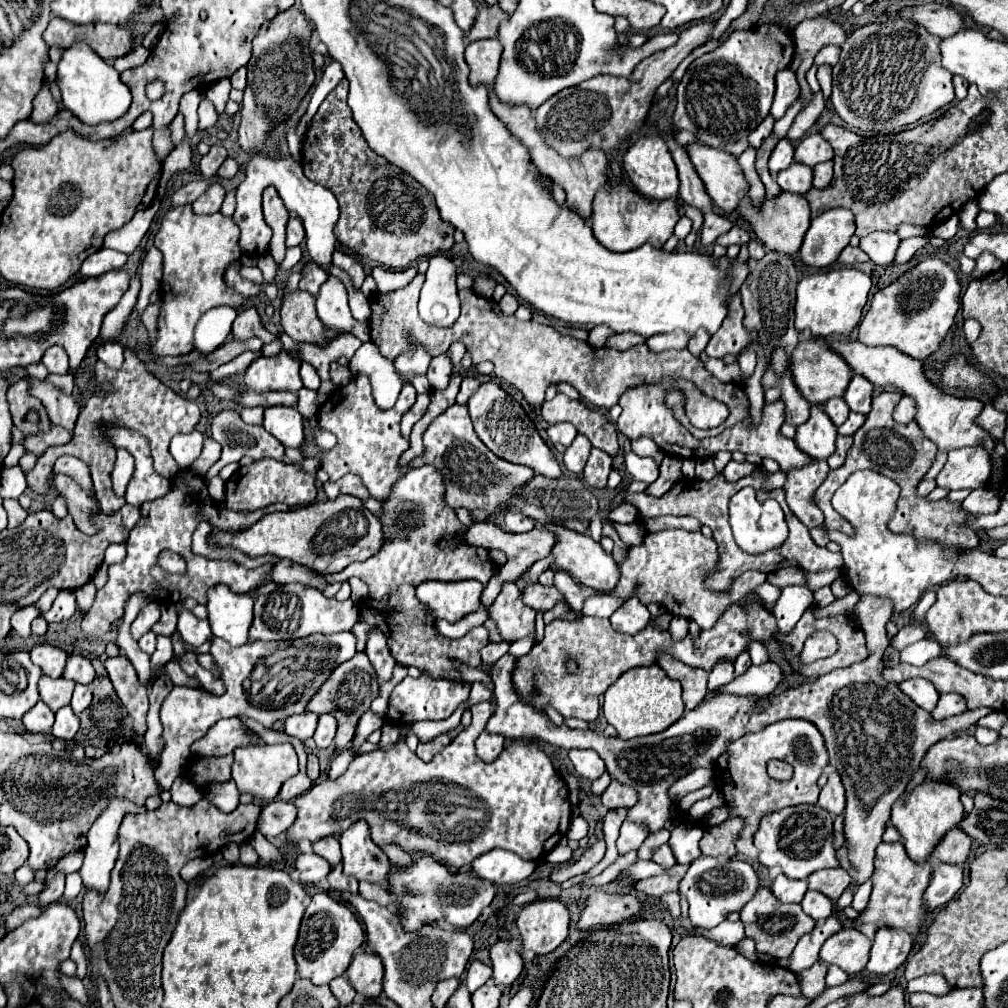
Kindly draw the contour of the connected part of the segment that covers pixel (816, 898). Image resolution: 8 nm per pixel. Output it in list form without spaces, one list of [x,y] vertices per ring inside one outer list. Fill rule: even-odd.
[[[808,891],[800,905],[814,921],[828,919],[832,915],[832,901],[826,895],[818,893],[818,891]]]

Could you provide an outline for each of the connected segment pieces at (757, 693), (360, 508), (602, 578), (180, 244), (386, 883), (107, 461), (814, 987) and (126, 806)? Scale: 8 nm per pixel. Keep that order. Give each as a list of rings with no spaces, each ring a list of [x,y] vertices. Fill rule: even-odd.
[[[768,661],[760,667],[750,667],[744,675],[736,677],[734,681],[714,689],[714,691],[708,691],[706,695],[706,701],[710,697],[716,697],[716,695],[722,695],[722,693],[730,693],[730,695],[752,695],[752,697],[762,697],[762,695],[768,695],[774,691],[774,687],[782,681],[782,669],[778,663],[774,661]]]
[[[340,495],[336,501],[314,501],[286,513],[264,515],[260,521],[240,531],[212,529],[208,535],[210,547],[232,547],[248,557],[276,555],[306,565],[322,575],[338,573],[354,561],[366,561],[382,549],[382,541],[380,519],[364,507],[362,499],[352,495]]]
[[[534,521],[534,527],[538,527],[538,529],[550,529],[558,537],[558,545],[554,545],[554,549],[550,551],[552,557],[554,557],[554,567],[556,569],[566,571],[568,575],[572,575],[574,579],[578,579],[582,585],[588,585],[592,589],[610,591],[616,585],[616,581],[618,581],[618,565],[616,565],[616,561],[590,535],[574,533],[570,529],[558,527],[558,525],[540,525],[538,521]]]
[[[186,205],[170,209],[164,215],[162,225],[154,237],[154,245],[164,255],[162,291],[172,291],[176,297],[164,299],[164,307],[158,319],[158,339],[152,343],[152,353],[160,357],[176,357],[190,353],[194,347],[194,327],[208,309],[218,305],[230,305],[238,309],[246,303],[244,297],[234,293],[224,283],[224,271],[228,263],[242,257],[238,237],[238,225],[232,221],[232,217],[224,216],[220,212],[196,215],[192,207]]]
[[[356,821],[346,833],[342,833],[340,845],[346,875],[390,889],[392,863],[388,855],[372,841],[366,821]]]
[[[126,347],[124,349],[124,365],[120,371],[106,367],[104,363],[98,361],[94,375],[100,381],[110,381],[110,385],[114,385],[114,393],[102,393],[102,397],[90,397],[84,405],[84,409],[80,411],[80,417],[76,421],[74,427],[74,437],[62,445],[62,447],[50,447],[42,457],[38,457],[36,467],[26,475],[28,479],[28,487],[38,493],[38,495],[48,495],[52,487],[52,471],[56,459],[62,455],[74,455],[78,459],[82,459],[90,471],[92,471],[92,479],[96,485],[96,495],[100,501],[100,509],[104,513],[114,513],[124,505],[124,499],[116,497],[112,493],[112,483],[110,474],[113,469],[113,449],[112,441],[104,435],[104,427],[126,427],[130,431],[138,431],[142,433],[152,449],[152,459],[154,459],[154,471],[166,479],[174,479],[174,475],[180,471],[174,457],[168,451],[170,439],[176,433],[190,433],[198,419],[200,419],[200,409],[194,401],[188,401],[180,395],[176,395],[172,389],[168,389],[160,379],[156,379],[140,361],[140,357],[136,355],[134,347]]]
[[[818,961],[810,969],[806,969],[804,973],[798,975],[798,981],[800,981],[800,987],[802,987],[802,995],[810,997],[810,1001],[816,1001],[826,991],[824,973],[826,973],[826,963]]]
[[[112,799],[108,809],[94,821],[92,829],[88,831],[88,845],[84,849],[84,863],[78,869],[82,883],[84,883],[84,891],[96,891],[98,895],[106,893],[108,885],[110,885],[110,871],[114,867],[114,861],[118,857],[118,841],[116,841],[116,831],[124,819],[124,815],[128,813],[143,813],[146,812],[145,806],[136,806],[130,801],[124,799]]]

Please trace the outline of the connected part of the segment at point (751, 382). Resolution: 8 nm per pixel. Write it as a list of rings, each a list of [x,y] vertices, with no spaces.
[[[758,361],[756,373],[746,381],[746,393],[750,399],[750,421],[752,425],[760,425],[762,421],[762,409],[764,409],[764,389],[760,385],[760,377],[764,373],[764,363]]]

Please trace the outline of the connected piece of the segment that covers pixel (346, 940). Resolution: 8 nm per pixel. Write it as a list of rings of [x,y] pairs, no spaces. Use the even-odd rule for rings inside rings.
[[[316,893],[306,907],[302,917],[300,937],[294,947],[296,963],[298,963],[298,977],[312,979],[316,985],[330,983],[334,977],[342,975],[352,961],[354,951],[364,943],[364,931],[358,923],[356,915],[344,905],[334,901],[328,893]]]

